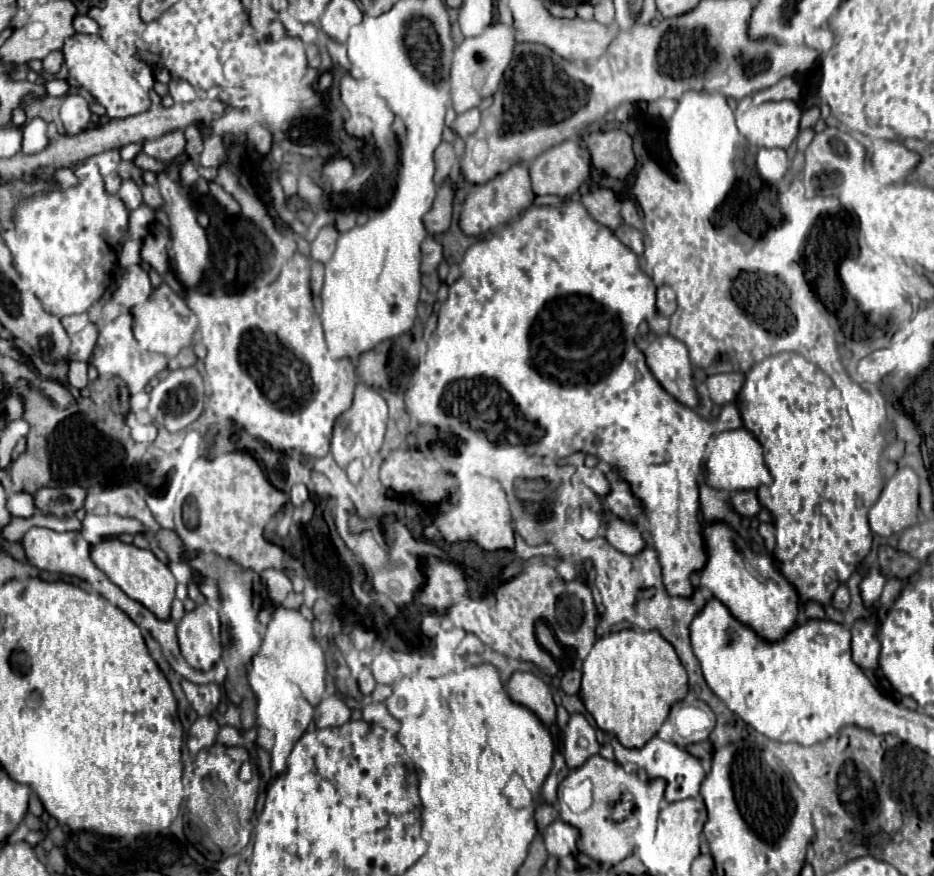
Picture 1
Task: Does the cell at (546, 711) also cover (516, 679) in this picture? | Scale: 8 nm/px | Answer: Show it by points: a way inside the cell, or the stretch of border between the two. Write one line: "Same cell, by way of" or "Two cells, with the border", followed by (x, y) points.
Same cell, by way of (532, 696)

